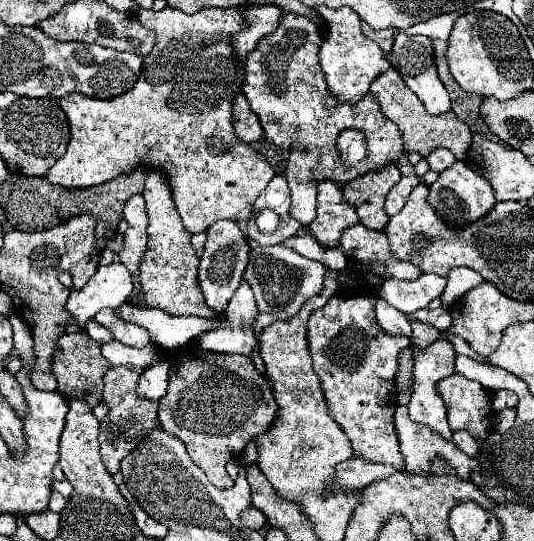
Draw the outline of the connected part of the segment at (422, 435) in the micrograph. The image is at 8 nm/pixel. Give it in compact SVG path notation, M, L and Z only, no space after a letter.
M398 405L396 413L394 413L394 429L400 441L400 451L404 455L404 463L406 463L406 471L410 473L422 473L422 475L430 475L430 461L434 457L442 457L448 465L452 465L456 469L456 475L460 479L468 479L470 471L476 469L478 471L478 459L468 457L464 451L460 451L452 441L442 439L442 435L436 435L436 431L430 431L430 427L422 425L422 423L414 423L408 417L408 407L406 405Z

